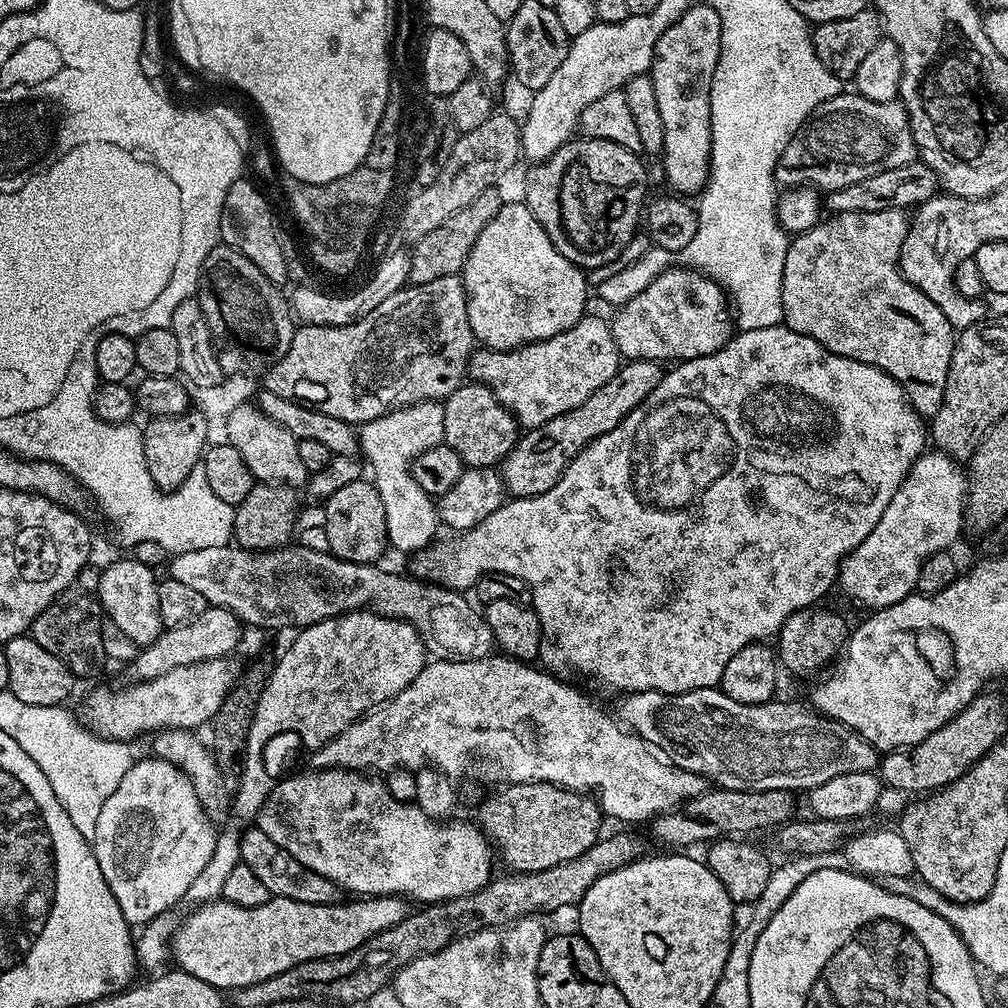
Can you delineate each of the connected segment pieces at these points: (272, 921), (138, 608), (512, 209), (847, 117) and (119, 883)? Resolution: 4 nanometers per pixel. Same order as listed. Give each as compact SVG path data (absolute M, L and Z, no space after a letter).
M273 896L262 906L246 908L236 907L223 898L211 900L209 904L195 907L191 911L193 913L176 926L170 956L177 969L200 978L212 987L239 990L266 978L274 978L274 974L282 974L282 970L290 970L290 966L346 954L374 938L374 934L382 934L382 930L398 926L398 922L410 914L409 905L399 896L369 896L356 902L360 904L342 903L311 905Z
M116 560L100 568L100 581L95 597L100 601L105 617L122 629L137 646L154 643L165 626L162 614L158 614L158 576L155 576L140 560Z
M505 202L490 218L486 230L478 234L478 242L470 250L462 269L464 292L468 296L468 317L472 339L477 345L491 348L494 352L509 352L546 338L554 338L562 330L570 330L574 322L586 315L584 308L590 296L590 284L585 269L572 264L567 256L558 254L556 244L550 242L542 222L534 218L527 203Z
M845 91L817 106L807 124L792 137L776 163L776 183L780 186L811 186L825 193L842 186L854 186L870 174L894 170L917 159L910 118L903 104L870 102L870 98Z
M157 758L149 759L137 759L133 762L130 770L126 770L126 778L122 778L122 782L118 782L118 790L114 790L114 794L110 794L110 798L106 798L106 803L102 805L102 811L98 813L96 836L90 842L92 853L98 858L98 866L102 866L102 874L110 886L110 894L114 894L118 907L122 910L122 914L130 926L148 924L158 914L173 911L177 907L175 904L179 905L183 901L186 890L190 890L194 878L198 878L198 874L202 874L202 870L206 867L206 862L210 862L210 854L214 854L215 840L218 833L216 828L212 829L213 821L200 804L198 794L195 793L195 788L187 774L169 761Z

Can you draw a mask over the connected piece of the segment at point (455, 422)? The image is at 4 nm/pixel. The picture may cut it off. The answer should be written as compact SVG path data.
M466 382L443 401L444 443L448 444L467 467L488 468L499 465L520 437L520 427L508 410L484 384Z

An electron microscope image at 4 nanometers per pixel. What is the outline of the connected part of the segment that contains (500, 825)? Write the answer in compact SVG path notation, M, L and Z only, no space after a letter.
M526 782L525 784L508 784L497 796L488 796L480 804L478 827L494 845L495 851L504 859L505 869L517 872L537 872L550 870L570 858L578 858L596 841L601 839L600 820L602 813L599 804L591 795L571 792L546 782Z

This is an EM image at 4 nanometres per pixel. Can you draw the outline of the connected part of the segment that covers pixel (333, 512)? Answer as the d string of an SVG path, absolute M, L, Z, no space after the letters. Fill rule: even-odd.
M361 478L342 486L342 490L334 490L334 494L323 501L322 508L327 551L339 560L349 560L355 564L376 564L379 561L379 556L386 549L386 510L371 479Z

